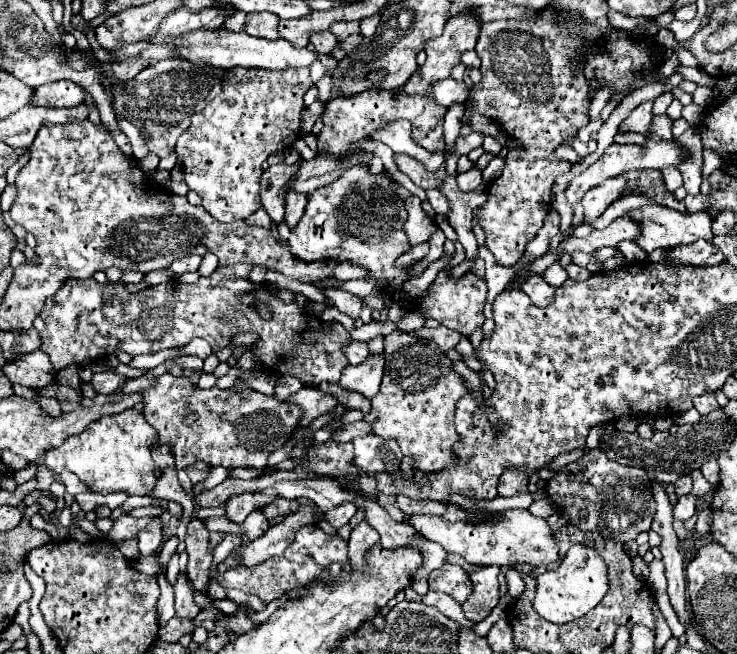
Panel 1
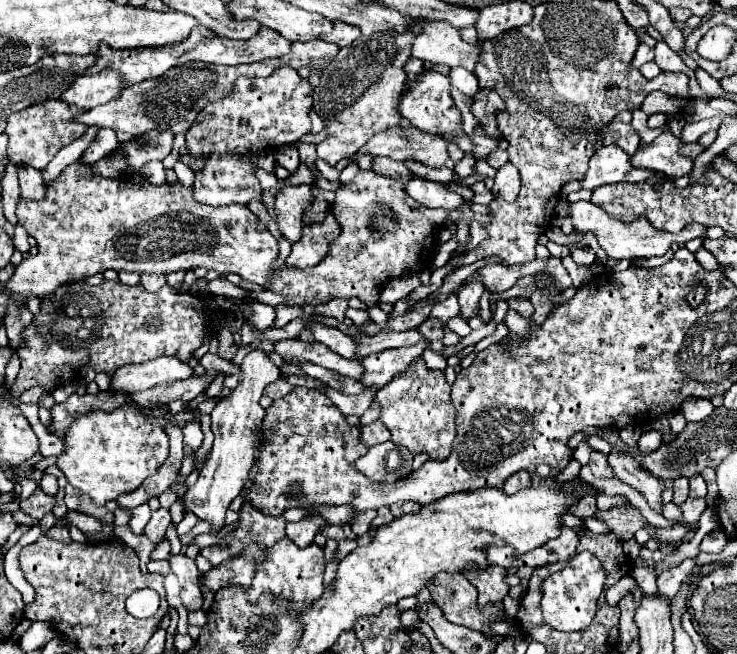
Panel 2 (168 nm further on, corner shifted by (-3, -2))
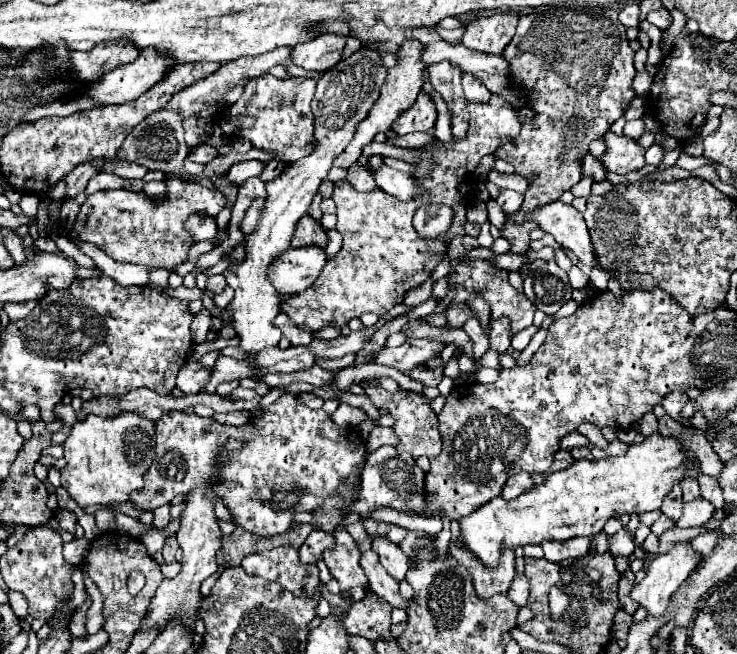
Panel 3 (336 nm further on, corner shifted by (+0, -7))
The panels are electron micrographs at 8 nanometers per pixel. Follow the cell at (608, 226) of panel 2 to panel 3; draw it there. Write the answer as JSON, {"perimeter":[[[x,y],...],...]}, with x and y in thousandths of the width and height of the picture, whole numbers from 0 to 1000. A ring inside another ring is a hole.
{"perimeter":[[[750,307],[737,317],[729,317],[723,326],[712,326],[704,320],[693,329],[685,326],[685,332],[699,344],[723,338],[737,356],[750,359],[753,369],[764,381],[772,381],[791,405],[805,408],[807,390],[805,390],[805,375],[802,375],[802,362],[799,362],[794,335],[775,313]]]}

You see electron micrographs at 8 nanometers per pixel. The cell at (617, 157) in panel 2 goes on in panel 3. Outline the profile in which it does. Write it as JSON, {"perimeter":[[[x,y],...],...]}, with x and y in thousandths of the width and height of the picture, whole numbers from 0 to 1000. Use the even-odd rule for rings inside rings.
{"perimeter":[[[796,234],[796,237],[791,237],[788,252],[791,252],[791,268],[794,268],[794,271],[805,271],[807,277],[818,277],[821,258],[818,258],[818,252],[813,249],[813,243],[807,243],[805,237]]]}

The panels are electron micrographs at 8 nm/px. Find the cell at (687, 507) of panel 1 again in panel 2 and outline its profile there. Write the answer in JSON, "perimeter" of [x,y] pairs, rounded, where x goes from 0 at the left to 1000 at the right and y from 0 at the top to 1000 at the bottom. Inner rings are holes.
{"perimeter":[[[934,761],[925,774],[925,792],[934,798],[934,801],[944,801],[950,786],[955,783],[958,777],[958,765],[950,765],[950,761]]]}

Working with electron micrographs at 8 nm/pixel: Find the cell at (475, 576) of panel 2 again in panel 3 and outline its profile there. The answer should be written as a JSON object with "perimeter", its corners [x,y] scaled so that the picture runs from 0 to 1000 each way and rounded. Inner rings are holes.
{"perimeter":[[[612,797],[612,830],[609,830],[609,849],[615,849],[623,861],[628,861],[636,876],[642,879],[642,891],[647,901],[650,913],[669,913],[674,907],[688,907],[699,876],[699,846],[696,843],[682,843],[680,855],[677,855],[677,867],[672,873],[661,873],[661,867],[655,867],[655,861],[650,861],[650,855],[645,855],[645,849],[639,849],[639,843],[634,843],[634,836],[623,836],[623,830],[617,830],[617,824],[623,824],[623,800]]]}

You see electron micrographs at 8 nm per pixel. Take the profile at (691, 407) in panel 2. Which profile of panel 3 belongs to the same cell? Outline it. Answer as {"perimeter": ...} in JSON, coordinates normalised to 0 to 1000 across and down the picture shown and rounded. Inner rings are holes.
{"perimeter":[[[910,598],[910,604],[902,604],[900,610],[900,625],[908,638],[913,638],[916,644],[921,644],[921,635],[924,635],[924,625],[935,616],[935,607],[924,598]]]}

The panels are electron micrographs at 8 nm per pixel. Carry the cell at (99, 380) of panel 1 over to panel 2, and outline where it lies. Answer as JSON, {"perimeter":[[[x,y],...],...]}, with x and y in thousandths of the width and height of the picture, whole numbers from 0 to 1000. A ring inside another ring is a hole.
{"perimeter":[[[217,544],[212,550],[195,554],[195,557],[174,557],[163,560],[155,575],[149,578],[149,599],[187,599],[201,596],[220,584],[236,584],[258,578],[263,566],[242,554],[242,547],[233,544]]]}

